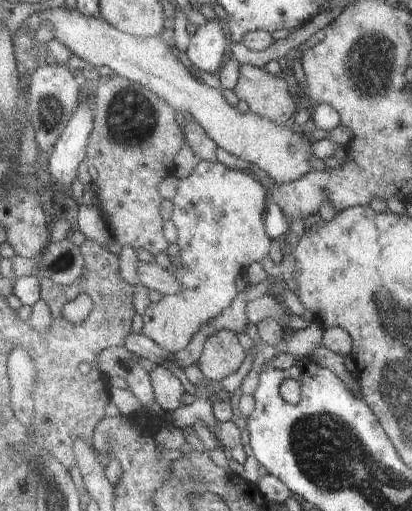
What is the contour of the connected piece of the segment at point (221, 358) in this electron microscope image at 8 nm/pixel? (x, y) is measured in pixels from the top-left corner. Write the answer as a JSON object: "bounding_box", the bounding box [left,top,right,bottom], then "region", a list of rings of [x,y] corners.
{"bounding_box":[195,329,247,382],"region":[[[221,329],[207,336],[202,356],[195,365],[206,378],[218,382],[241,369],[247,348],[244,336]]]}

